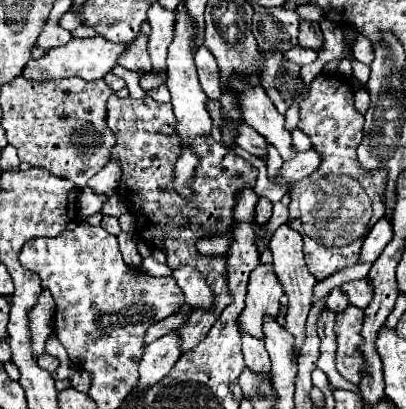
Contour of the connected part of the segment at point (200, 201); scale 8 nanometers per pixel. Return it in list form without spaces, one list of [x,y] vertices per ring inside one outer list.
[[[112,94],[106,104],[106,122],[116,136],[110,158],[118,160],[122,166],[118,192],[122,202],[128,206],[128,212],[136,218],[136,236],[148,246],[162,250],[166,254],[166,264],[172,270],[180,266],[192,266],[200,270],[214,288],[214,308],[209,311],[192,310],[188,323],[178,332],[182,340],[180,352],[186,354],[190,352],[188,348],[194,348],[206,338],[222,311],[233,301],[227,284],[226,258],[202,256],[196,248],[198,236],[212,238],[230,232],[234,226],[234,206],[238,192],[256,186],[258,168],[232,152],[226,144],[216,142],[211,136],[198,136],[190,146],[199,156],[192,184],[195,195],[191,200],[186,200],[174,190],[174,166],[182,152],[182,140],[176,132],[176,116],[170,104],[160,104],[148,96],[134,100]]]

